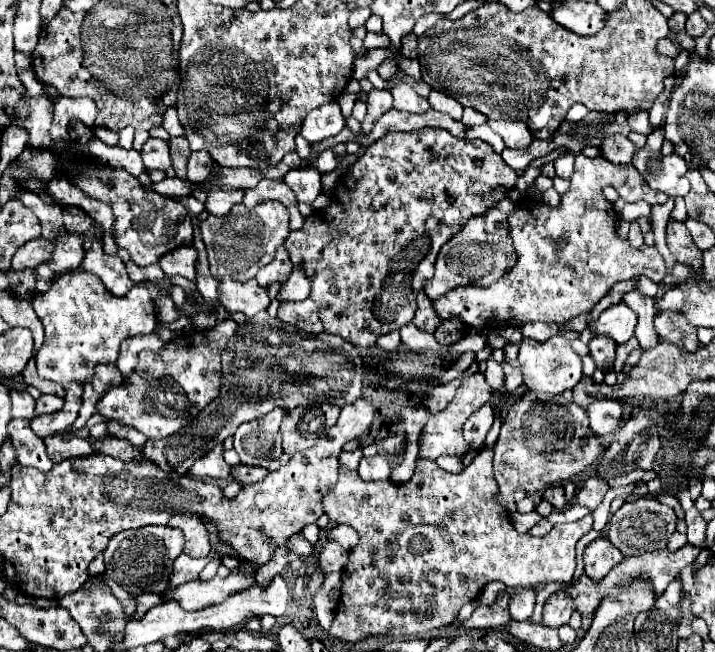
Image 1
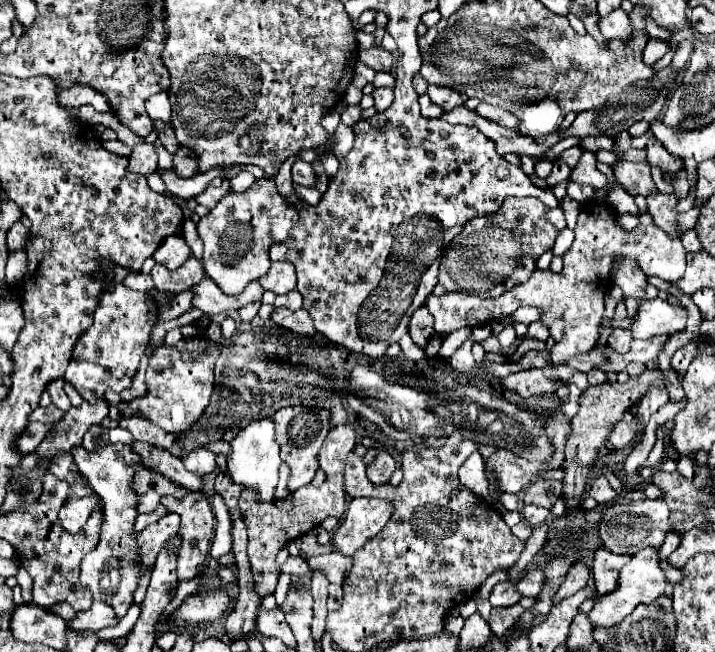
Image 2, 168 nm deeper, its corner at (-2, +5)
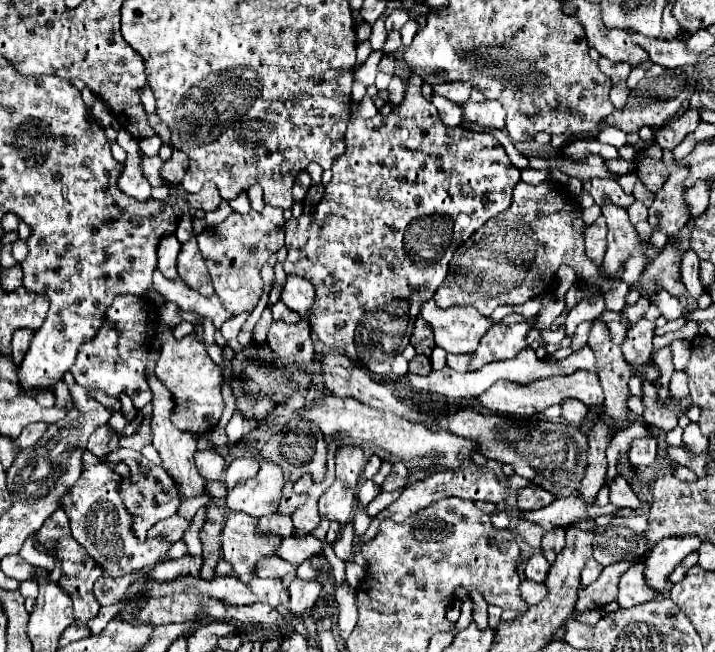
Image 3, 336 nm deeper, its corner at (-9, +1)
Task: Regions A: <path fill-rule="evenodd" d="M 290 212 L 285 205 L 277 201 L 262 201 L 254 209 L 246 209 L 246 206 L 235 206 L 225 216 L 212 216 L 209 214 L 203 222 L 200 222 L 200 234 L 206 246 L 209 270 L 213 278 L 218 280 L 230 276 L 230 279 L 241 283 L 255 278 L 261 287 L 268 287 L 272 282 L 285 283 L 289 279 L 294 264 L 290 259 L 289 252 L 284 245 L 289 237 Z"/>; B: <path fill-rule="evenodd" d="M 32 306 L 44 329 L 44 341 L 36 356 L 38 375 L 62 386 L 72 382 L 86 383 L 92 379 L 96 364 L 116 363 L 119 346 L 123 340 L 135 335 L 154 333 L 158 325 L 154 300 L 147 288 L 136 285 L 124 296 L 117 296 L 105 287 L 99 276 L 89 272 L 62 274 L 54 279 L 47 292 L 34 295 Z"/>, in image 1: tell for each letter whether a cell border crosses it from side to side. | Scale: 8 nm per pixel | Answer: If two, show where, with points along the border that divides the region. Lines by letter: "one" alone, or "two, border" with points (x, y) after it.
A: two, border (283, 245), (281, 244), (275, 250), (272, 260), (266, 263), (254, 275), (255, 277)
B: one

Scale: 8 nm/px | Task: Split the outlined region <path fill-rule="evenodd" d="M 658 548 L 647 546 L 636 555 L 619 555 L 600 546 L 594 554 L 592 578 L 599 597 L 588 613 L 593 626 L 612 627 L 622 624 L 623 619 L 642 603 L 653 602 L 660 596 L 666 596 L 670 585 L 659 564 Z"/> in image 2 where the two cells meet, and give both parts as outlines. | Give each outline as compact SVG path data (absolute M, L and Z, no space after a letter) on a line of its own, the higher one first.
M600 546L594 554L592 578L599 596L609 595L619 585L620 570L626 566L629 555L619 555Z
M651 546L631 556L631 560L628 560L626 566L620 570L619 585L616 590L609 595L599 596L592 611L588 613L593 626L606 628L618 626L639 604L653 602L660 596L666 596L670 591L670 585L665 579L659 561L658 548Z

